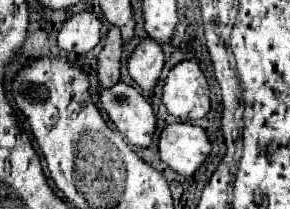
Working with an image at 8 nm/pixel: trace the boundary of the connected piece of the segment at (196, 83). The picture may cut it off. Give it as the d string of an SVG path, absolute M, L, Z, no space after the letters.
M183 60L173 66L167 76L163 104L169 114L181 120L199 120L205 118L211 108L209 94L209 84L199 64L195 60Z

